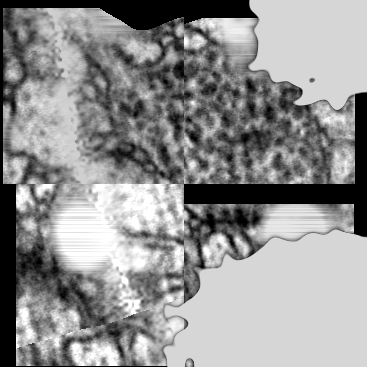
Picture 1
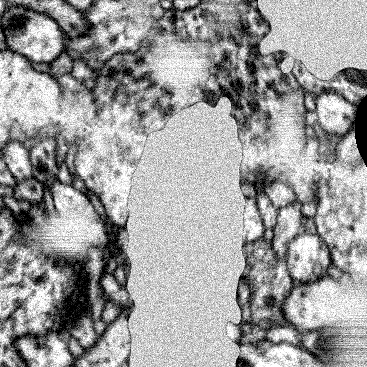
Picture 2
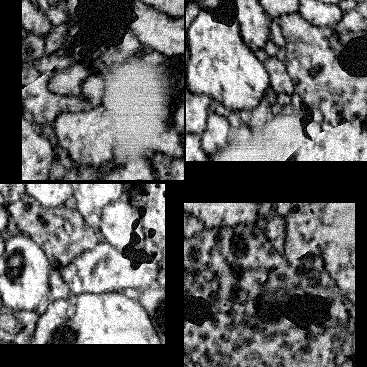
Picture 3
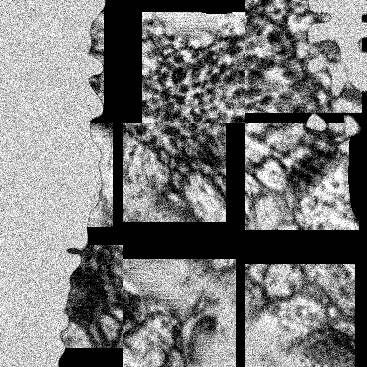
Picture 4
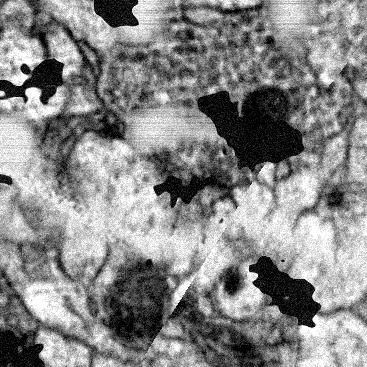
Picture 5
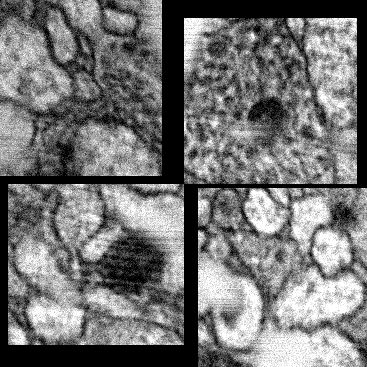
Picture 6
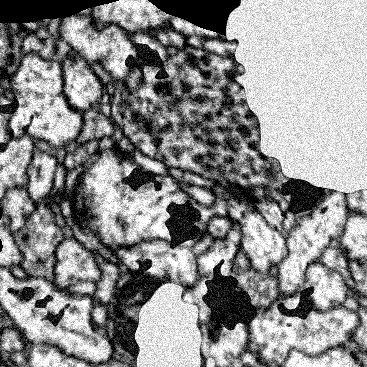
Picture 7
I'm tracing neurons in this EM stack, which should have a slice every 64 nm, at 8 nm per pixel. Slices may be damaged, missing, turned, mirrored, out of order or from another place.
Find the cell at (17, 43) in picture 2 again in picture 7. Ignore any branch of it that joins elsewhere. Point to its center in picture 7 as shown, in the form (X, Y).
(82, 89)

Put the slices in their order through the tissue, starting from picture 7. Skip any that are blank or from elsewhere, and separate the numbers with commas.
7, 5, 6, 3, 1, 4, 2

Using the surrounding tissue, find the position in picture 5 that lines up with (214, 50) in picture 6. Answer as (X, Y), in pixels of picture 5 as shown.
(205, 41)

